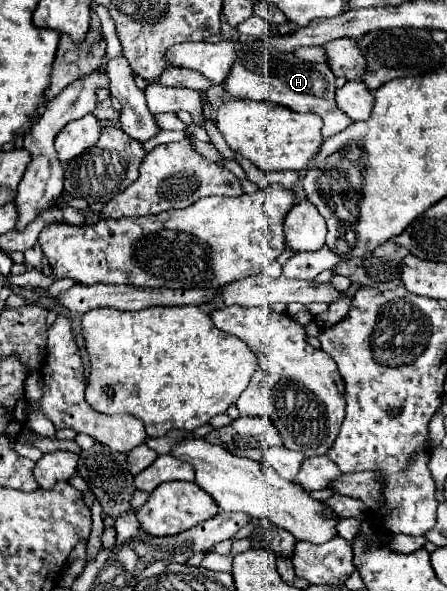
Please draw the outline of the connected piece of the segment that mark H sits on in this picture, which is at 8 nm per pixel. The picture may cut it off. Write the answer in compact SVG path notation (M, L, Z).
M264 40L250 42L250 48L240 52L226 82L224 88L236 96L236 98L248 98L248 100L268 100L280 106L286 106L294 112L314 112L322 116L324 120L324 138L334 136L348 128L352 122L350 118L336 108L334 104L334 74L326 64L312 64L302 62L294 54L276 54L268 48Z

